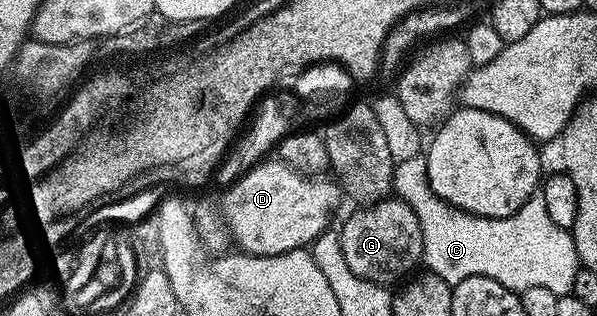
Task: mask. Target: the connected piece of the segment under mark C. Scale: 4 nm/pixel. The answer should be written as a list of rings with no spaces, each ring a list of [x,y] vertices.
[[[405,156],[393,168],[393,194],[414,209],[422,229],[424,254],[423,262],[432,273],[437,274],[447,283],[467,280],[467,276],[491,276],[491,280],[499,280],[503,288],[522,291],[527,288],[551,288],[556,294],[572,294],[575,276],[579,269],[575,240],[570,231],[559,228],[555,220],[547,212],[547,204],[543,204],[540,192],[533,195],[515,212],[506,218],[484,218],[478,214],[469,214],[436,198],[431,184],[425,175],[425,160],[421,156]]]

